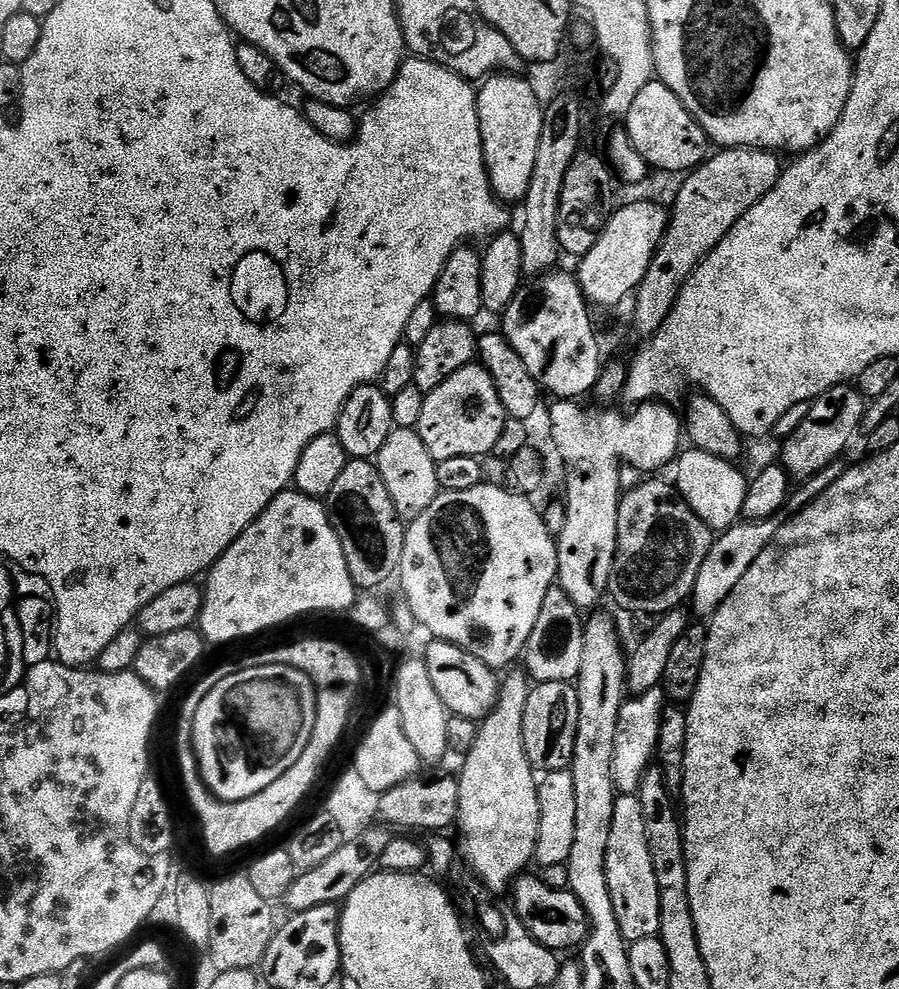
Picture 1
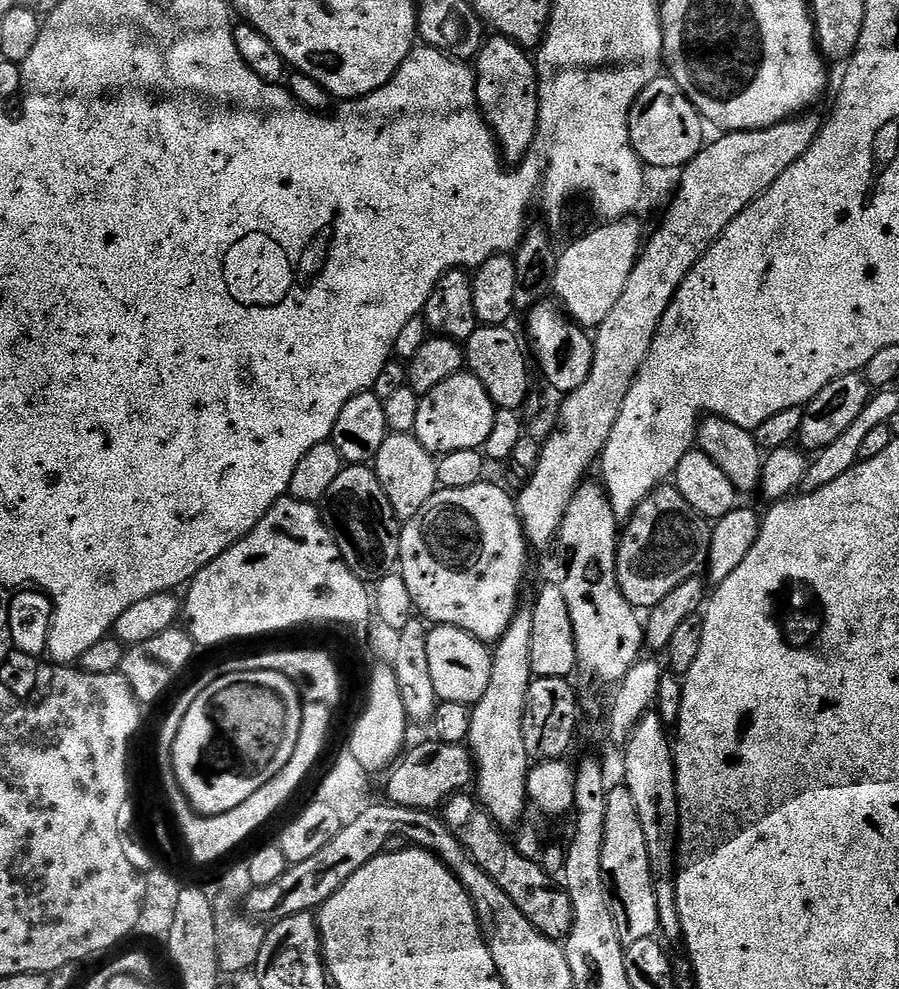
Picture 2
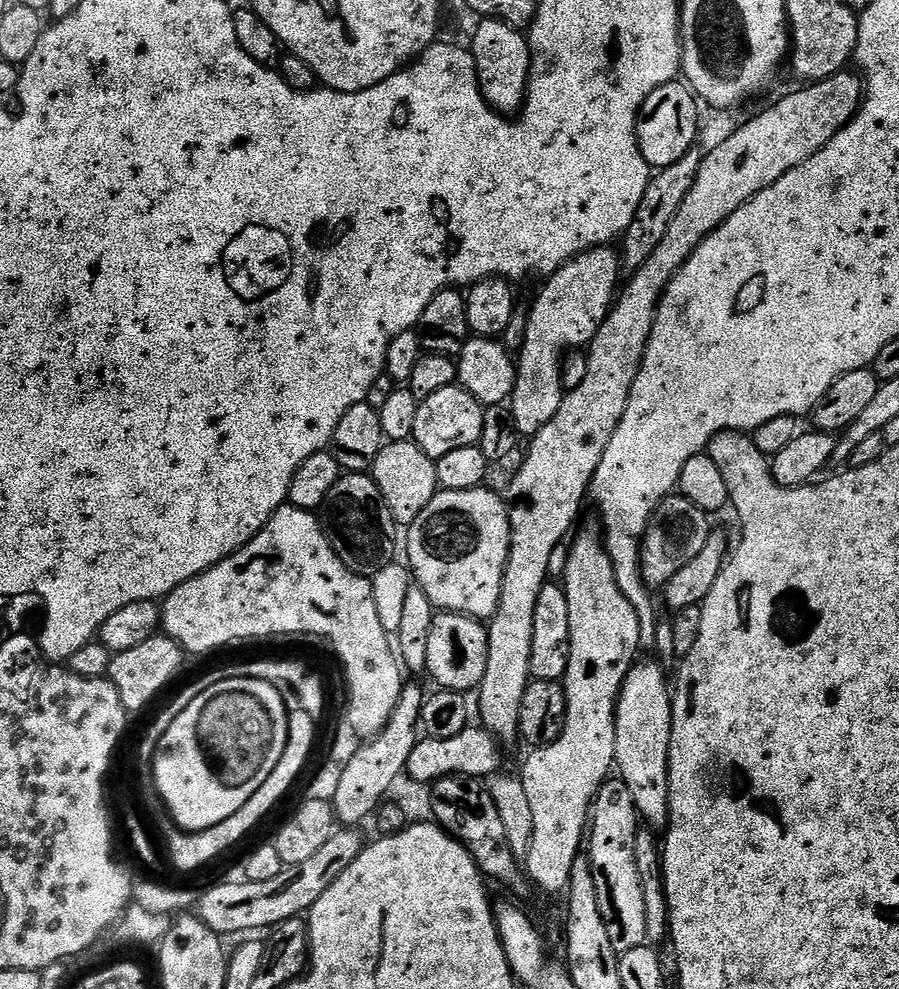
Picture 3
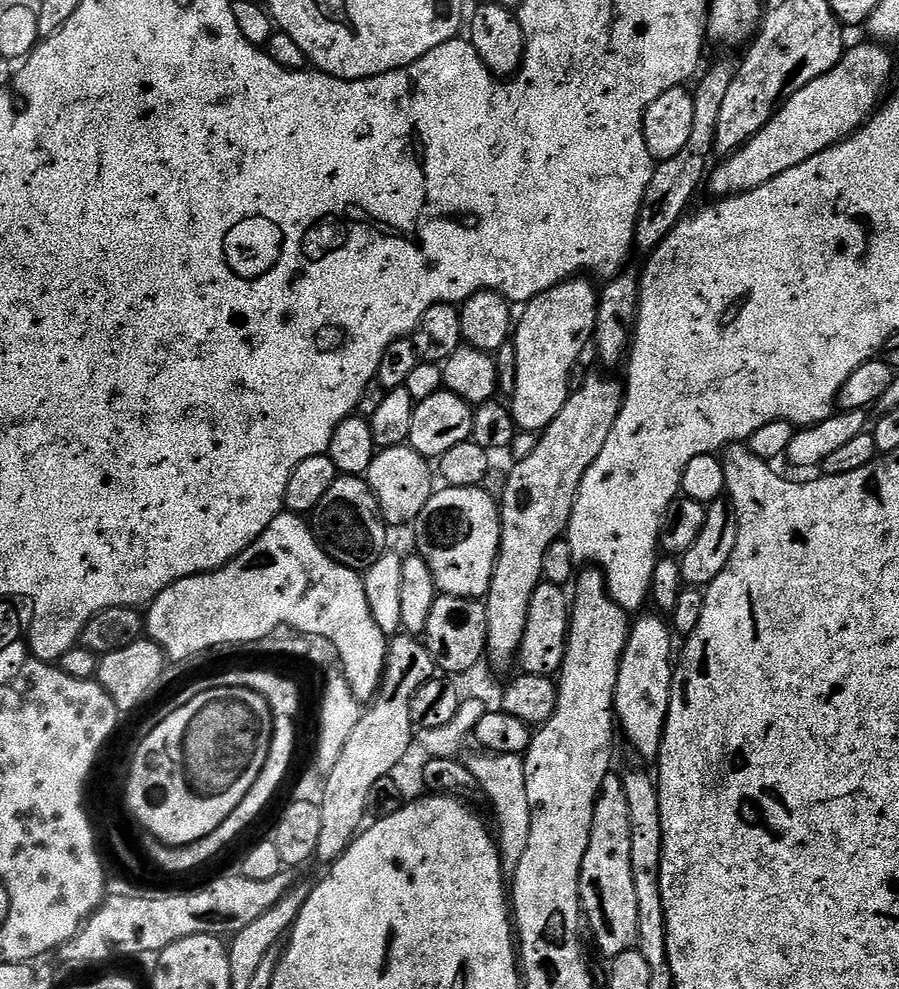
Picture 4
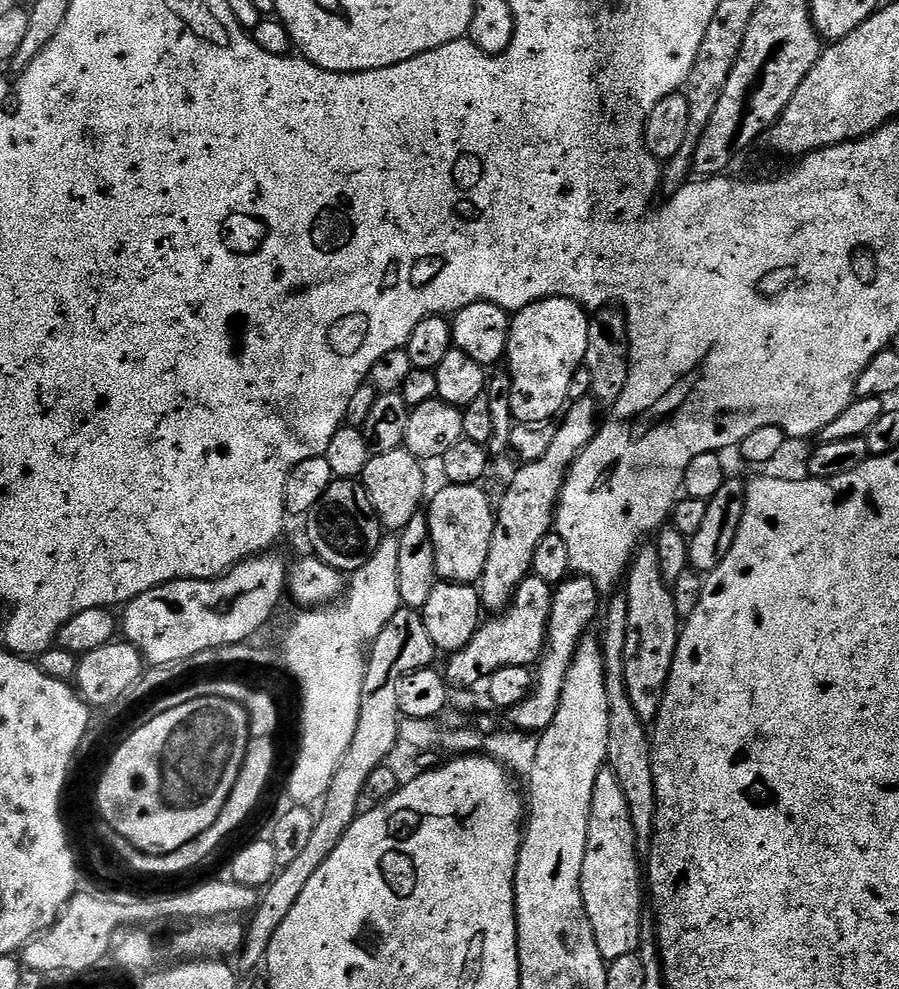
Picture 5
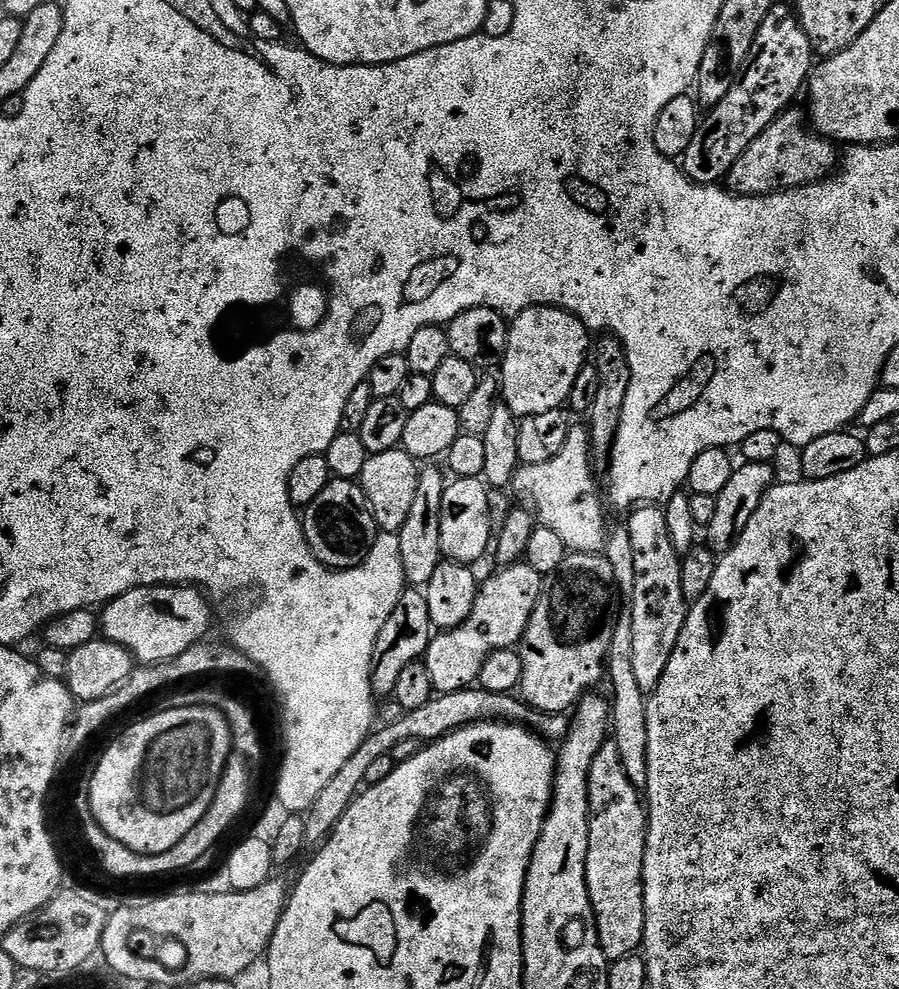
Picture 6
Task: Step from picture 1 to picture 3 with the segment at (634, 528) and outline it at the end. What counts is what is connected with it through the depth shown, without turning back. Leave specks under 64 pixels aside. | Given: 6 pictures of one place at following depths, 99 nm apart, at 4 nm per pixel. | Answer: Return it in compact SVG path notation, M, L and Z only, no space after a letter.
M679 494L666 496L664 501L654 510L648 519L646 534L640 542L640 577L649 589L660 590L682 566L686 566L706 546L706 538L710 531L709 513L703 512L694 502Z

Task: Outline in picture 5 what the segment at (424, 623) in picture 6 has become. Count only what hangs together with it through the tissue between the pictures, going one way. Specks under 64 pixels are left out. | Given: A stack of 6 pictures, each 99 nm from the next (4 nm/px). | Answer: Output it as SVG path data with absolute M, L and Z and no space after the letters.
M400 607L394 614L394 618L390 618L390 622L386 622L383 630L374 637L364 666L362 706L358 714L358 730L354 730L354 742L350 742L350 750L346 750L346 754L334 774L334 782L330 782L328 792L324 795L322 801L324 809L319 809L310 843L302 849L302 855L294 858L294 862L283 865L282 870L277 871L271 884L263 889L262 895L251 913L250 919L252 919L252 922L247 923L244 933L244 946L238 953L238 959L240 959L242 967L256 968L259 964L261 967L265 963L268 947L274 938L274 930L278 930L278 926L282 926L286 914L290 914L294 902L298 902L303 888L310 882L310 877L318 870L318 866L322 866L322 862L326 862L326 858L330 858L330 850L334 850L334 846L338 846L338 842L342 842L342 834L346 834L346 830L356 821L356 817L362 808L360 800L362 801L364 796L364 787L370 778L370 774L374 774L377 766L385 763L395 744L400 741L400 721L402 717L398 706L398 690L407 676L414 675L420 668L433 667L434 661L432 659L435 656L438 656L438 650L430 638L430 630L426 630L424 617L415 608Z

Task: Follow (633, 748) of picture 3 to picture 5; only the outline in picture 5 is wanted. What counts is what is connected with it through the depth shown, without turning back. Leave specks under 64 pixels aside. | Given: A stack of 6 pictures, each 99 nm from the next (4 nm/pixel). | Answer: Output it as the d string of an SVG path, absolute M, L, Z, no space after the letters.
M655 546L641 547L633 555L626 573L627 584L628 633L624 651L626 690L630 694L630 702L634 702L634 710L638 710L638 718L652 722L662 706L666 682L680 641L682 617L674 606L670 584L664 580L659 568L658 550Z

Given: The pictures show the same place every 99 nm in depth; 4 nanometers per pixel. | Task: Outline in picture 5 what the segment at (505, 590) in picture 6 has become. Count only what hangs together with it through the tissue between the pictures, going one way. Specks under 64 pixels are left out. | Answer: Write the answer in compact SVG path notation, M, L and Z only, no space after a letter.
M530 574L512 595L512 602L492 620L485 619L474 638L462 650L447 657L446 679L457 689L475 689L476 683L492 676L506 666L535 665L544 654L544 643L548 641L548 623L552 609L553 585Z

